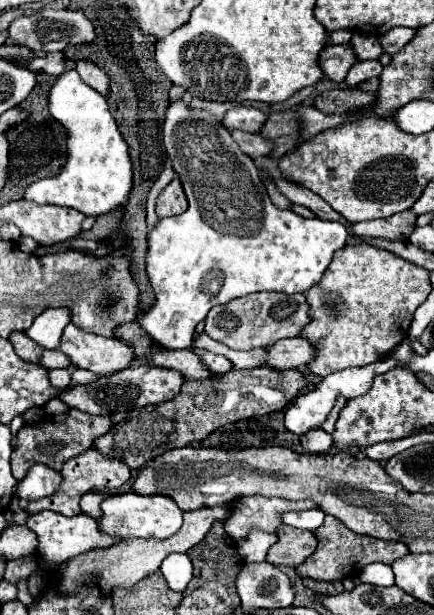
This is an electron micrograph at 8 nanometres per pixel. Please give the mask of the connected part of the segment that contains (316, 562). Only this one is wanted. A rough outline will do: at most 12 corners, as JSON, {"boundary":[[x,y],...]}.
{"boundary":[[331,515],[317,549],[295,573],[317,581],[357,577],[369,563],[409,553],[399,541],[357,535]]}

